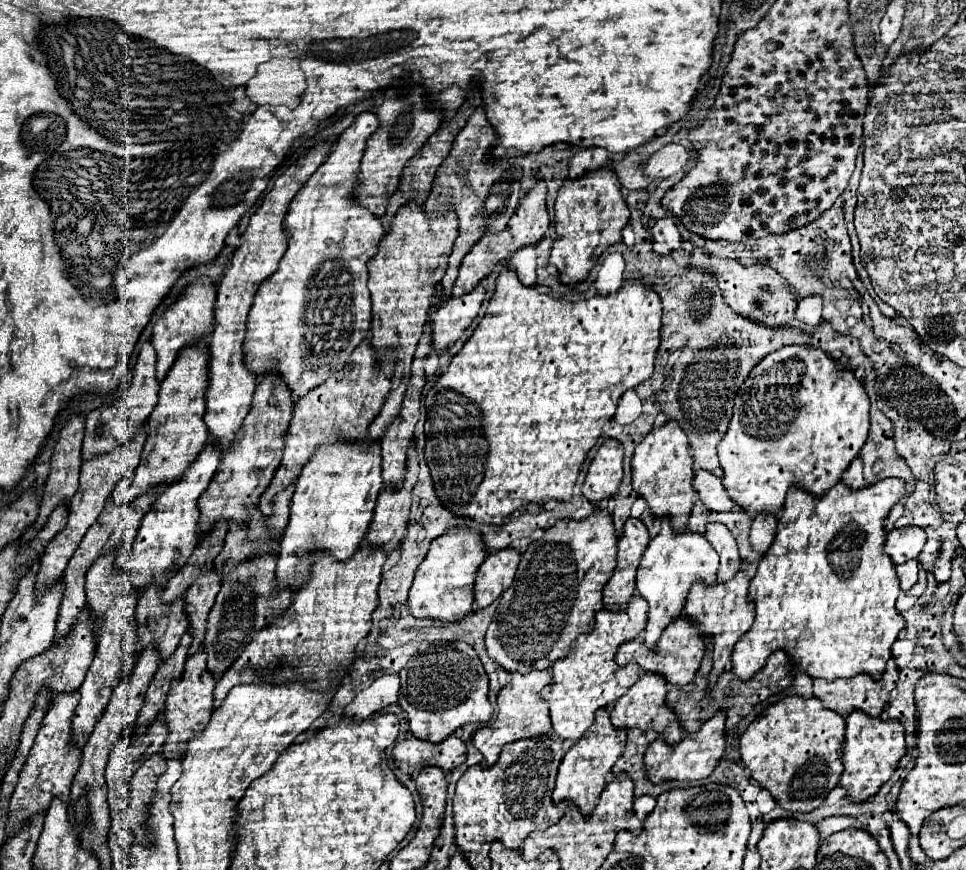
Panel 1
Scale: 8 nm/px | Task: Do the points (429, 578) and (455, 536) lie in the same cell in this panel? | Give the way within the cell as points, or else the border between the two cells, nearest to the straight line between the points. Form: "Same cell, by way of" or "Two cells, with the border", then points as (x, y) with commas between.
Same cell, by way of (445, 557)

